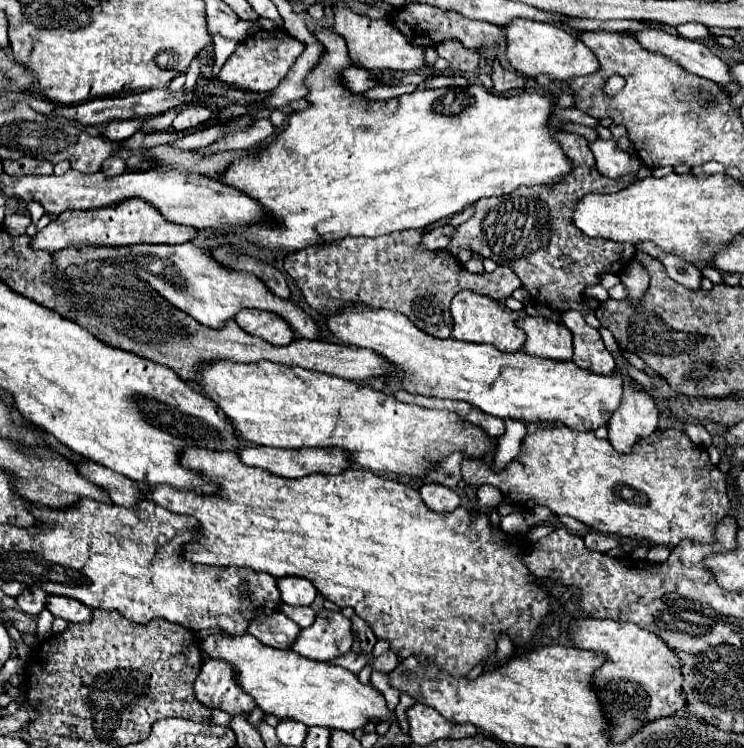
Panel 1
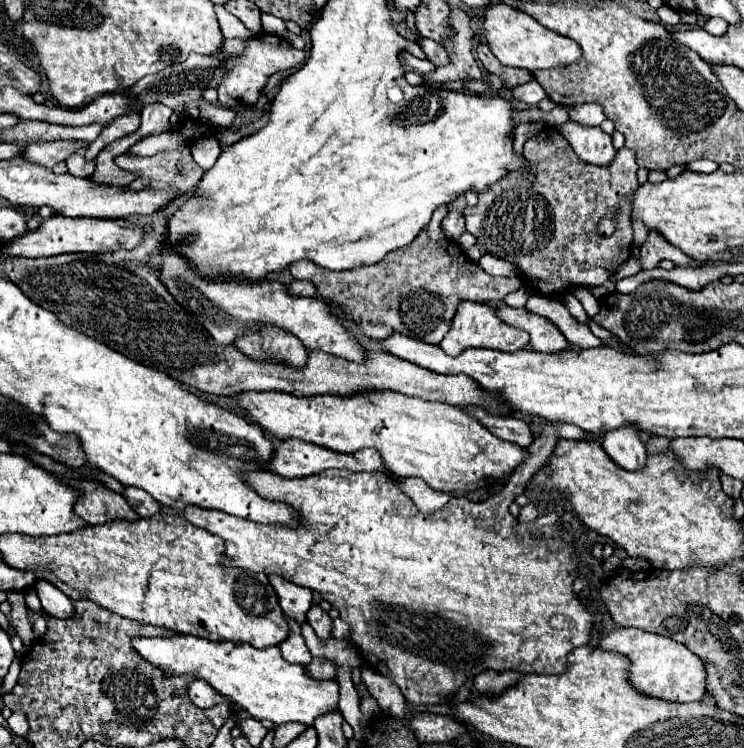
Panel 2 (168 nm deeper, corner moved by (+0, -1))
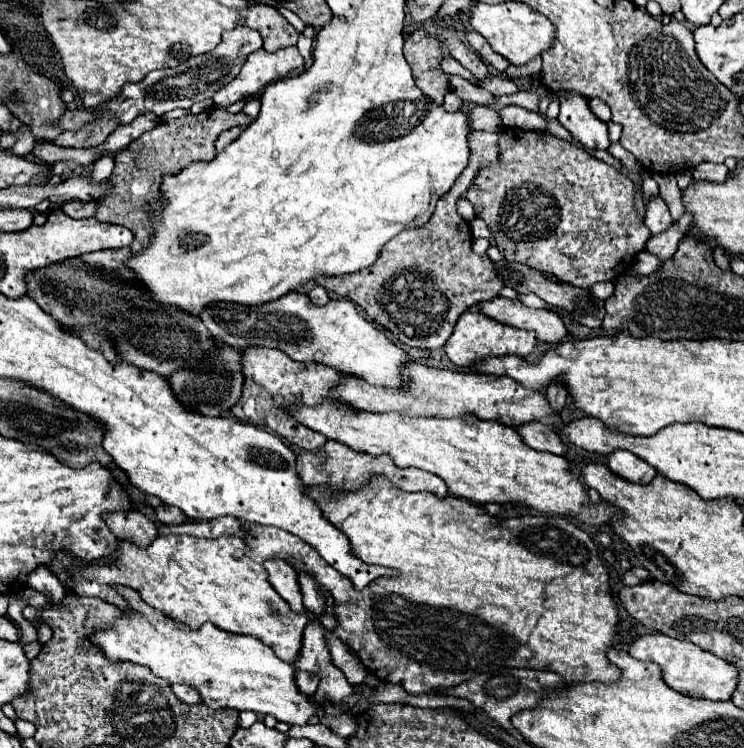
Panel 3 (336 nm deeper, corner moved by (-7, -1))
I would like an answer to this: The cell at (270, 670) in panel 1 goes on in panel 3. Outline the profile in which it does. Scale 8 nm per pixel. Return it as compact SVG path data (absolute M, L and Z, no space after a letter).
M117 587L117 593L129 601L131 611L119 617L111 629L97 631L89 637L109 659L145 665L171 685L193 685L211 709L247 709L259 715L273 715L277 721L289 725L307 725L307 721L317 715L315 703L305 693L299 693L295 685L295 667L275 657L275 653L255 637L227 633L211 623L203 623L199 629L187 629L187 625L171 621L147 605L137 591Z

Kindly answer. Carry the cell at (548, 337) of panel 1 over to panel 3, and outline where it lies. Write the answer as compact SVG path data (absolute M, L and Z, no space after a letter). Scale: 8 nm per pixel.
M495 297L491 301L479 303L479 307L481 313L503 325L535 331L537 339L543 343L559 343L567 335L563 319L555 311L531 309L525 307L519 299Z

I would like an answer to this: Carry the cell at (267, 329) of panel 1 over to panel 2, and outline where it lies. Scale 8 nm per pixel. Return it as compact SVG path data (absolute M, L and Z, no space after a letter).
M252 329L244 337L234 341L234 347L240 349L246 357L256 361L280 361L294 369L302 369L308 361L308 353L296 337L284 333L282 329Z

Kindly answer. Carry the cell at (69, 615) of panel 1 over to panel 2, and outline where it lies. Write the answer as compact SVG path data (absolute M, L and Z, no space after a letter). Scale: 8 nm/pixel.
M36 581L34 589L38 593L38 599L42 603L42 609L56 619L64 619L72 615L72 599L64 597L64 593L60 593L60 589L56 589L54 585L48 585L48 581Z

